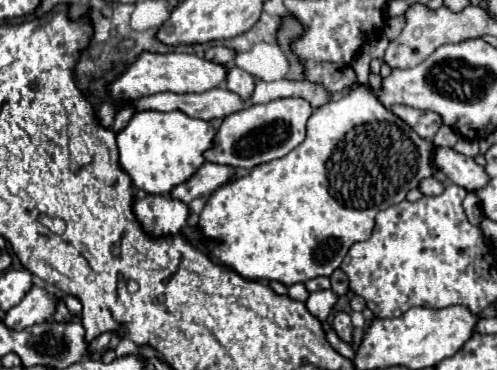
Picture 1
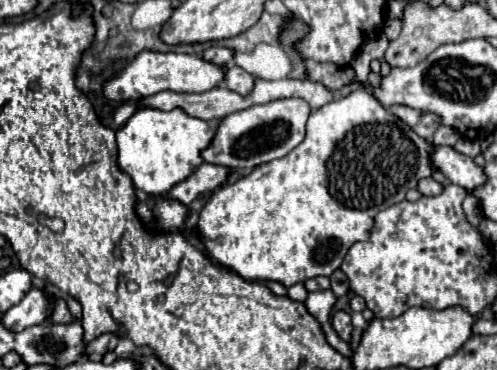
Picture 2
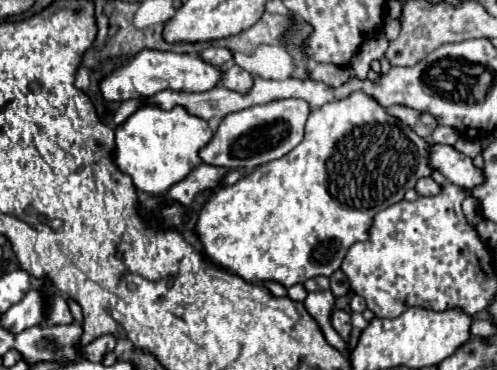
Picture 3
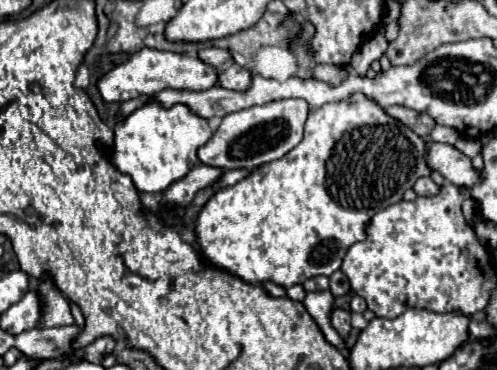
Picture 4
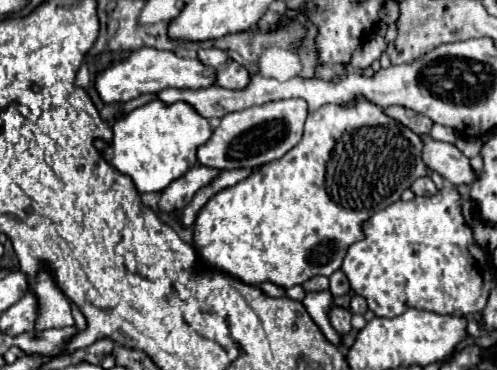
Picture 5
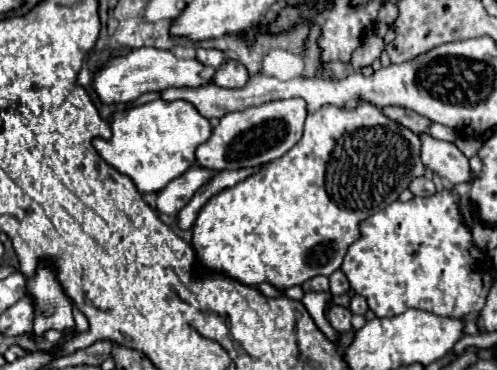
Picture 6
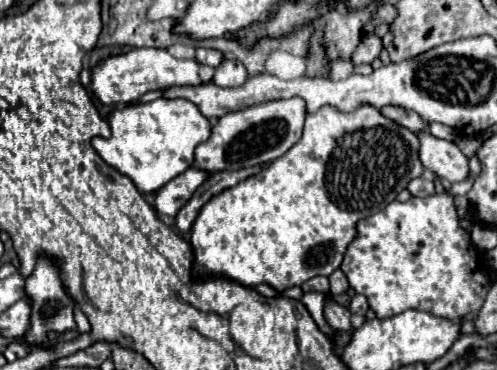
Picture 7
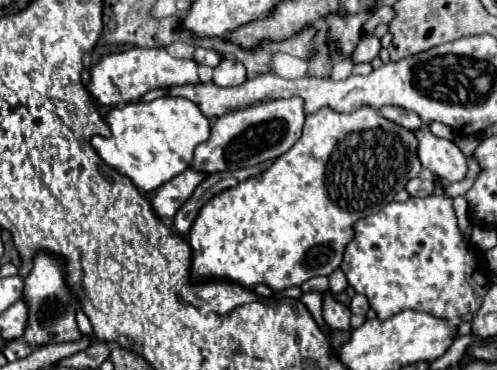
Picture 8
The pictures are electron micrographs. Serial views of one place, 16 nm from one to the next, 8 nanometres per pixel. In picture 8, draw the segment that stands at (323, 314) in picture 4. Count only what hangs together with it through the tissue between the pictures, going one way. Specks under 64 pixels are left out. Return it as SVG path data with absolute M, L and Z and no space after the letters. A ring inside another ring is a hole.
M306 292L306 294L302 294L300 300L302 300L302 302L306 304L306 308L312 312L312 316L314 316L314 320L320 324L320 328L322 328L324 332L328 332L328 326L324 324L322 316L320 316L320 308L322 308L322 294L320 294L320 292Z

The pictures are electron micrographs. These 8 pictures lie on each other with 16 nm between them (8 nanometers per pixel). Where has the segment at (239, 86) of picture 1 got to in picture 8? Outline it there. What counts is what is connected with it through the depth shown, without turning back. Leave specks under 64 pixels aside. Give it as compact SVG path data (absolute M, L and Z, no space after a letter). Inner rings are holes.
M224 58L214 68L214 84L216 86L240 86L246 82L246 68L238 60Z

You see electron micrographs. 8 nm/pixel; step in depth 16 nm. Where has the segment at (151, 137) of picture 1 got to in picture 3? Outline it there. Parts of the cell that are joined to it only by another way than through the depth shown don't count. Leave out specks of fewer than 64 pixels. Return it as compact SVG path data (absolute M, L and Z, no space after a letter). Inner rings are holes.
M156 104L138 108L126 122L114 128L116 132L116 166L128 174L134 186L148 194L164 194L174 182L180 182L202 160L198 150L204 148L214 136L206 120L192 116L184 106L162 110Z

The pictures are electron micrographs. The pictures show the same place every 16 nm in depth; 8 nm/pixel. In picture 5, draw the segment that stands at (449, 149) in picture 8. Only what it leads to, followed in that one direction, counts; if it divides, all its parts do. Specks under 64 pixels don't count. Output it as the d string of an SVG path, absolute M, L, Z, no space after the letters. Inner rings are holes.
M420 136L424 144L424 164L428 170L438 172L452 184L472 184L476 174L470 168L470 160L448 142L438 142L430 136Z

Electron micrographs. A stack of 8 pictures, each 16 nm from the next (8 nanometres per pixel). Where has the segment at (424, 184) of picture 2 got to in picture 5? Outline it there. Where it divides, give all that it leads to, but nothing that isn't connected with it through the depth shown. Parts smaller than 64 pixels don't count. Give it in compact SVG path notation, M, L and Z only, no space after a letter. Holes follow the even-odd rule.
M422 176L420 180L414 180L412 182L412 188L410 188L416 196L434 196L438 190L434 186L434 182L428 178L428 176Z

